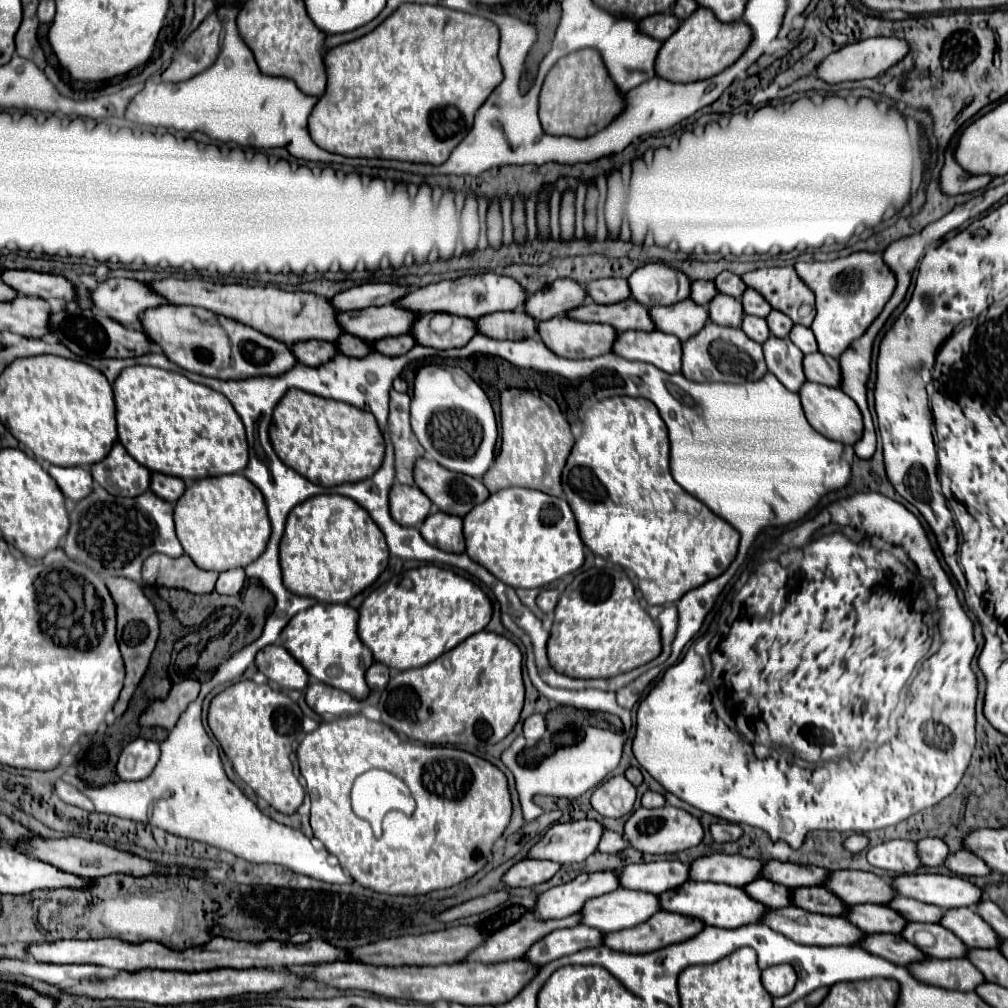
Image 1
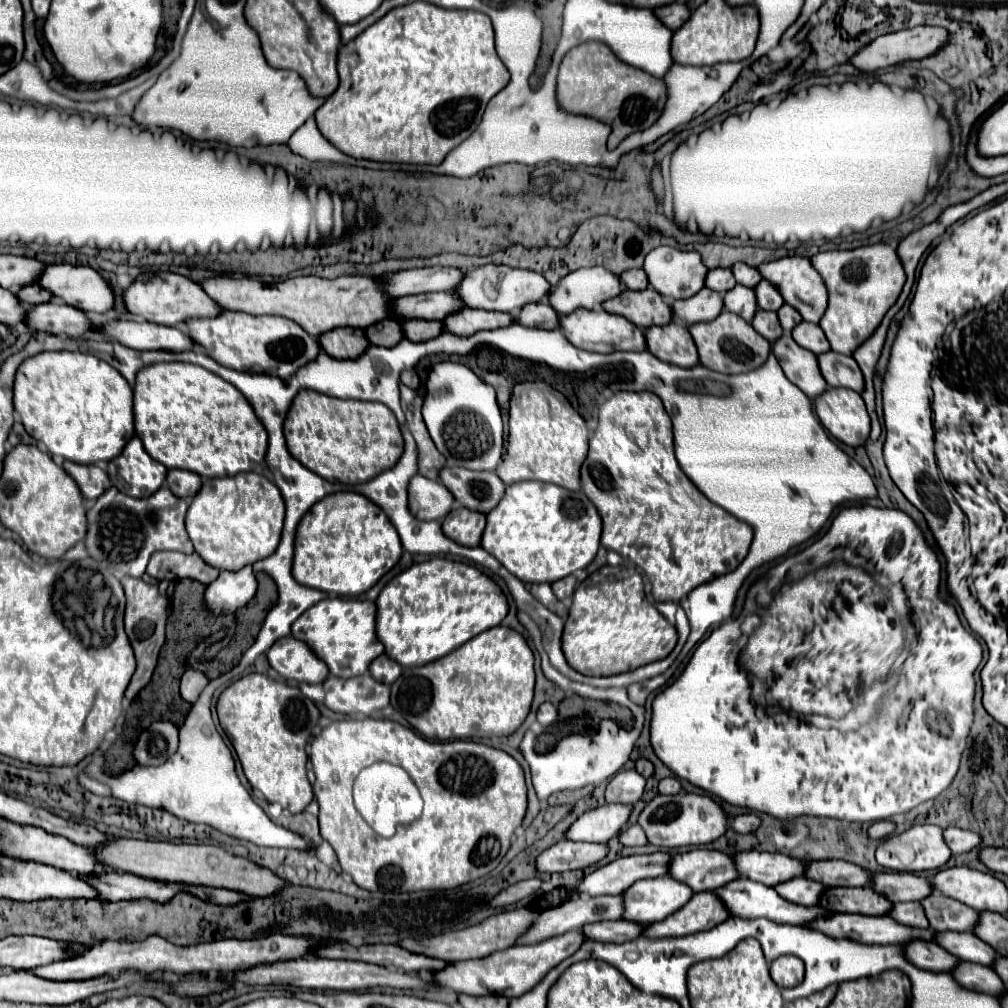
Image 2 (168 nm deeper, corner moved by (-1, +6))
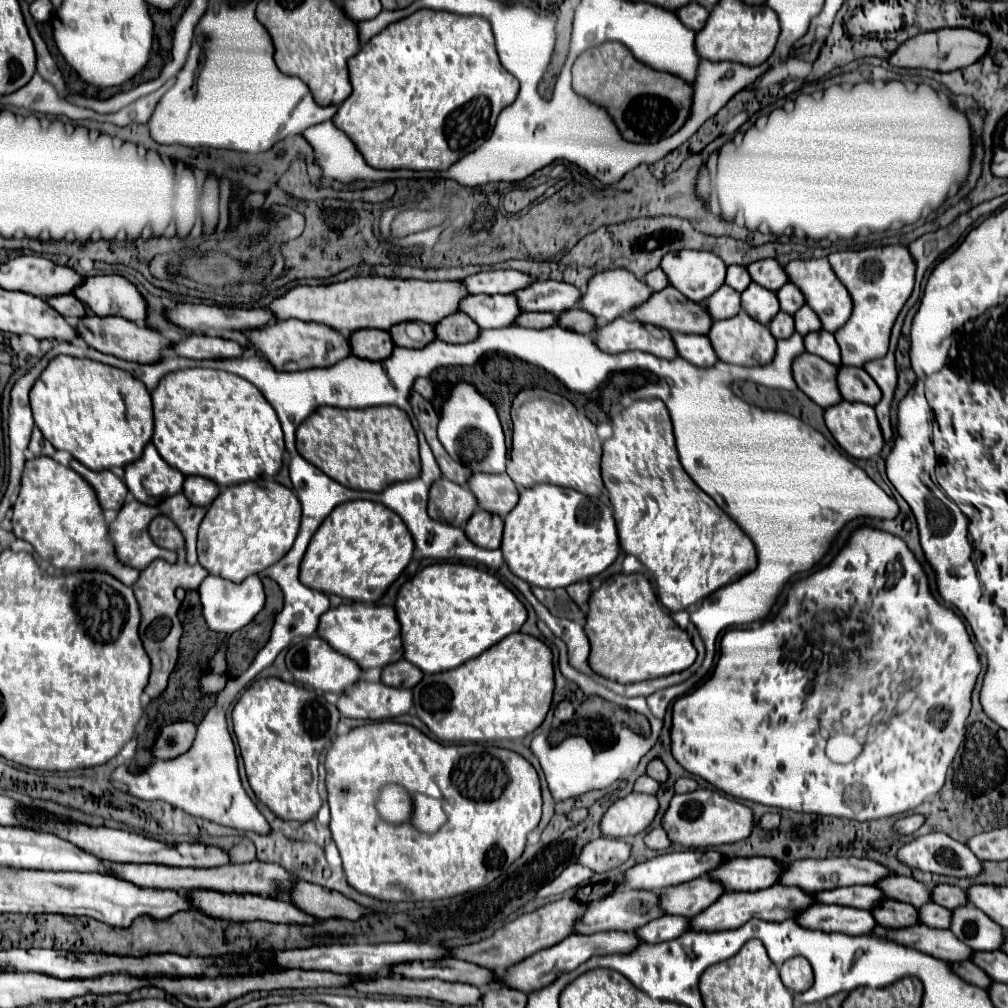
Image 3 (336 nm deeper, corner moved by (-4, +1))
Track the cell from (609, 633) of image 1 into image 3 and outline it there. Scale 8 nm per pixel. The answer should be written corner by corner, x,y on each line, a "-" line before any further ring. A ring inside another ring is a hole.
639,572
609,576
591,592
585,632
591,644
591,668
599,676
621,684
681,672
697,656
687,632
663,610
647,576

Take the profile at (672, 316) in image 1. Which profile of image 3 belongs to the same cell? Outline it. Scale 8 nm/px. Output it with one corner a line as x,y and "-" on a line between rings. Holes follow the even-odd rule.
721,286
717,292
711,294
711,298
707,298
703,302
703,306
707,306
709,316
713,320
723,320
723,318
731,318
741,310
741,302
739,302
739,292
731,290
729,286

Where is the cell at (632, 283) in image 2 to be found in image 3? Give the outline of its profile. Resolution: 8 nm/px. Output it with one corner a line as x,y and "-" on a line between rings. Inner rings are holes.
655,268
655,270
651,270
645,278
643,278
643,282
651,288
651,290
655,290
655,292
659,292
659,290
663,290
669,282
667,282
667,276
663,274
663,270
661,268

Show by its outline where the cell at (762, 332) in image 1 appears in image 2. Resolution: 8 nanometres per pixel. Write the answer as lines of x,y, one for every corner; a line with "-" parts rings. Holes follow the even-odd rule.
758,309
752,325
754,325
756,331
758,331
760,335
764,335
770,343
774,343
774,341
782,335
782,327
780,327
778,315
776,315
774,311
762,311
762,309

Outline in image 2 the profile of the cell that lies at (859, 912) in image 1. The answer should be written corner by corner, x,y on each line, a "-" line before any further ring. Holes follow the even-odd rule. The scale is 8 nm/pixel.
920,901
896,903
896,907
892,907
890,917
894,917
898,923
904,923
904,925
910,925
910,927
928,927
930,925

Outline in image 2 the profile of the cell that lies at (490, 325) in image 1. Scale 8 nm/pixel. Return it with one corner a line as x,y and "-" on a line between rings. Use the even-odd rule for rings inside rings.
532,303
524,307
516,319
526,327
540,327
540,329
556,329
560,327
560,317
548,303

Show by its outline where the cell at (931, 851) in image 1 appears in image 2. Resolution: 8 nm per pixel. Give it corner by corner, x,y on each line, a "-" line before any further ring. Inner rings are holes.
948,827
944,831
944,837
948,839
948,845
952,847
952,853
954,855
968,853
968,851
976,849
982,843
982,837
978,833
964,831
964,829
958,829
958,827

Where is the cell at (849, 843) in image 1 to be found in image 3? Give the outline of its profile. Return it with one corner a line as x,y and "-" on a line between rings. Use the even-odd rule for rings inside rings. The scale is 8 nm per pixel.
914,814
897,820
893,826
893,829
900,835
909,835
920,828
924,822
924,816
920,814

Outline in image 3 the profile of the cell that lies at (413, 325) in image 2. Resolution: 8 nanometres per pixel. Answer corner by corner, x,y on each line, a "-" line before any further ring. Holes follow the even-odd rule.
451,314
435,324
435,338
449,344
463,344
475,340
479,328
467,314

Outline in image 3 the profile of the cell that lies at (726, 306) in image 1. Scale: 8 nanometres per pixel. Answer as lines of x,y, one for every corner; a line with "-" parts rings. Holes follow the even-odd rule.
751,282
741,294
741,308
761,324
769,324
771,318
779,312
779,302
775,292

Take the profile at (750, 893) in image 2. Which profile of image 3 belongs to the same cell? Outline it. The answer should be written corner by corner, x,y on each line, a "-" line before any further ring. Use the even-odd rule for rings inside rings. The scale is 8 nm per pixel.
811,904
811,908
807,908
807,914
801,912
799,916
795,916
795,922
807,930
843,932
843,934
853,934
853,936
867,934
877,926
869,910
835,906
835,904
831,906

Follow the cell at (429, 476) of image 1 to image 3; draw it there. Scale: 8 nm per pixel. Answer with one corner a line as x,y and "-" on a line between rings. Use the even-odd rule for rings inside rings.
475,472
473,476
469,476
467,486
473,492
473,496
477,496
477,506
481,510
499,514
503,518
515,508
519,498
517,486
507,474

